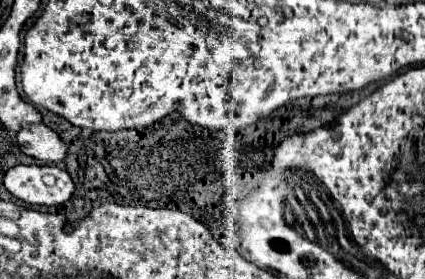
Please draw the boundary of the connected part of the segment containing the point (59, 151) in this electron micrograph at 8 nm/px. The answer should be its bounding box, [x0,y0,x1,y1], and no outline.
[17,123,69,163]

